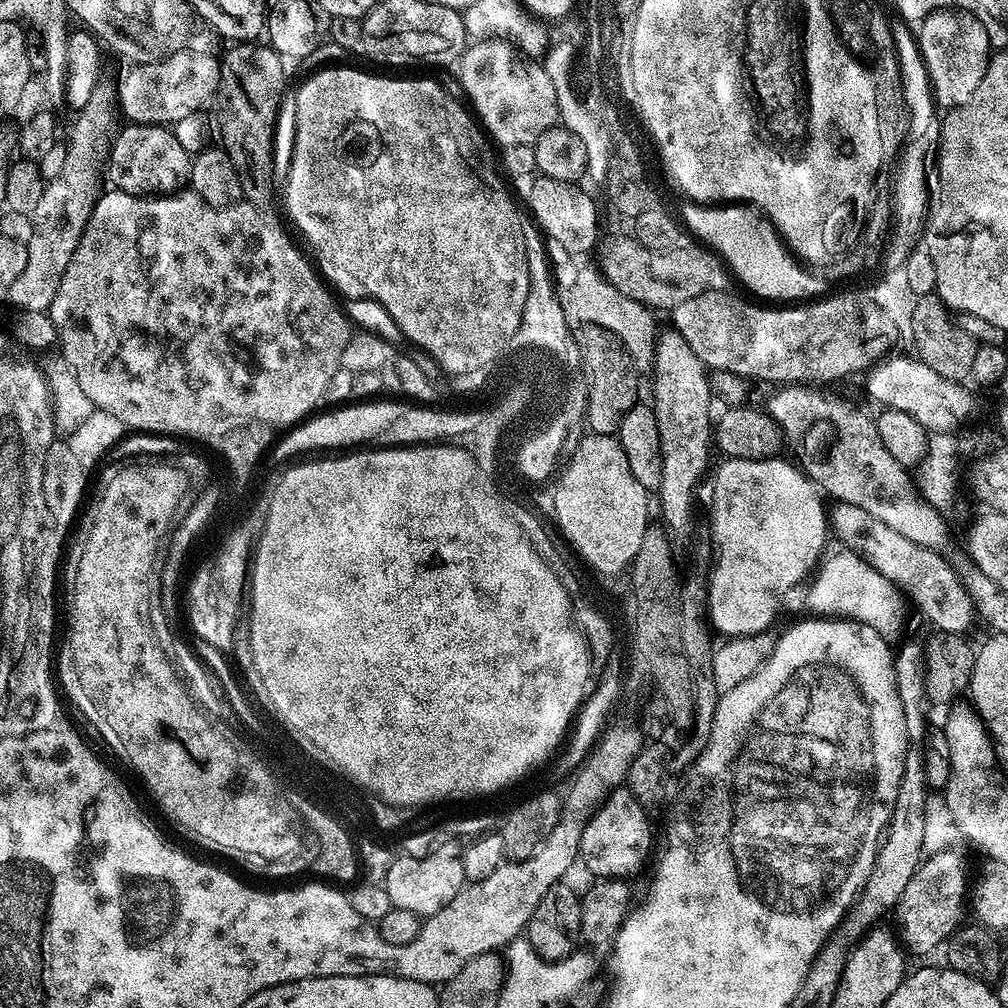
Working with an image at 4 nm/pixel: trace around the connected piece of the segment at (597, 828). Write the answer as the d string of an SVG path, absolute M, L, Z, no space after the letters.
M621 786L612 789L612 793L605 798L600 809L592 815L590 822L586 822L586 830L582 830L582 842L580 843L580 860L596 878L629 878L648 860L648 854L652 850L652 824L648 821L649 809L643 808L634 798L634 794Z

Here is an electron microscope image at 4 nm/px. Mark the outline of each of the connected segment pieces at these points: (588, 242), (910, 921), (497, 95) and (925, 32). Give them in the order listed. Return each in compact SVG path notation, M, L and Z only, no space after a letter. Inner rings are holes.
M539 174L515 178L514 186L515 195L522 201L525 209L529 208L532 211L532 220L549 241L552 239L558 247L565 248L572 256L580 256L595 246L596 204L580 186L558 182L554 178L546 178Z
M942 850L934 855L932 853L921 863L919 870L914 874L914 877L910 878L909 885L903 891L902 898L898 905L898 911L900 911L900 936L905 944L905 947L911 952L911 950L916 954L928 954L934 951L937 947L938 949L946 943L957 931L965 921L964 912L966 910L966 894L970 892L970 884L968 888L968 862L965 856L958 850Z
M484 38L465 48L464 55L458 61L460 84L468 95L467 103L474 109L487 135L504 148L535 145L536 140L557 127L560 120L554 82L536 62L529 63L532 65L528 72L516 72L516 56L517 49L507 40Z
M956 11L935 12L918 24L920 54L928 68L932 95L935 103L944 110L961 108L974 98L974 92L983 84L990 59L988 32L983 22L968 12Z

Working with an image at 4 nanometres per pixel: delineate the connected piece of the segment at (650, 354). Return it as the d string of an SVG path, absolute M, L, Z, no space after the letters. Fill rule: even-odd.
M584 268L573 278L568 300L566 298L566 313L569 321L577 320L577 325L593 324L611 332L637 365L653 363L658 339L658 327L656 328L655 322L652 321L653 313L638 301L626 298L626 294L619 292L608 281L603 271L596 269L595 272L592 268Z

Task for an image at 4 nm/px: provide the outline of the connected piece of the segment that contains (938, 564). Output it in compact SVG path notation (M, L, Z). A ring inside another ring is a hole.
M833 503L830 508L830 524L834 536L841 540L843 547L849 552L863 556L865 562L896 585L899 589L908 589L917 608L933 625L937 632L967 633L972 619L977 619L976 607L972 604L970 594L962 586L958 574L951 563L939 552L931 548L922 548L896 530L890 530L886 522L878 522L874 514L866 514L866 510L858 510L858 506Z

